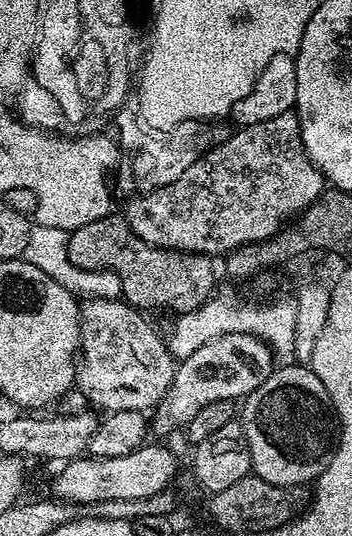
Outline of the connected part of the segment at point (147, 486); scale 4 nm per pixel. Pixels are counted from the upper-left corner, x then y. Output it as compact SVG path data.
M146 445L135 449L135 453L126 453L123 457L103 457L95 459L82 457L71 459L64 464L65 467L53 479L52 494L56 498L74 505L88 505L99 501L111 501L112 499L138 499L139 497L151 497L151 493L159 493L170 486L169 482L177 475L177 459L165 447L152 447Z

